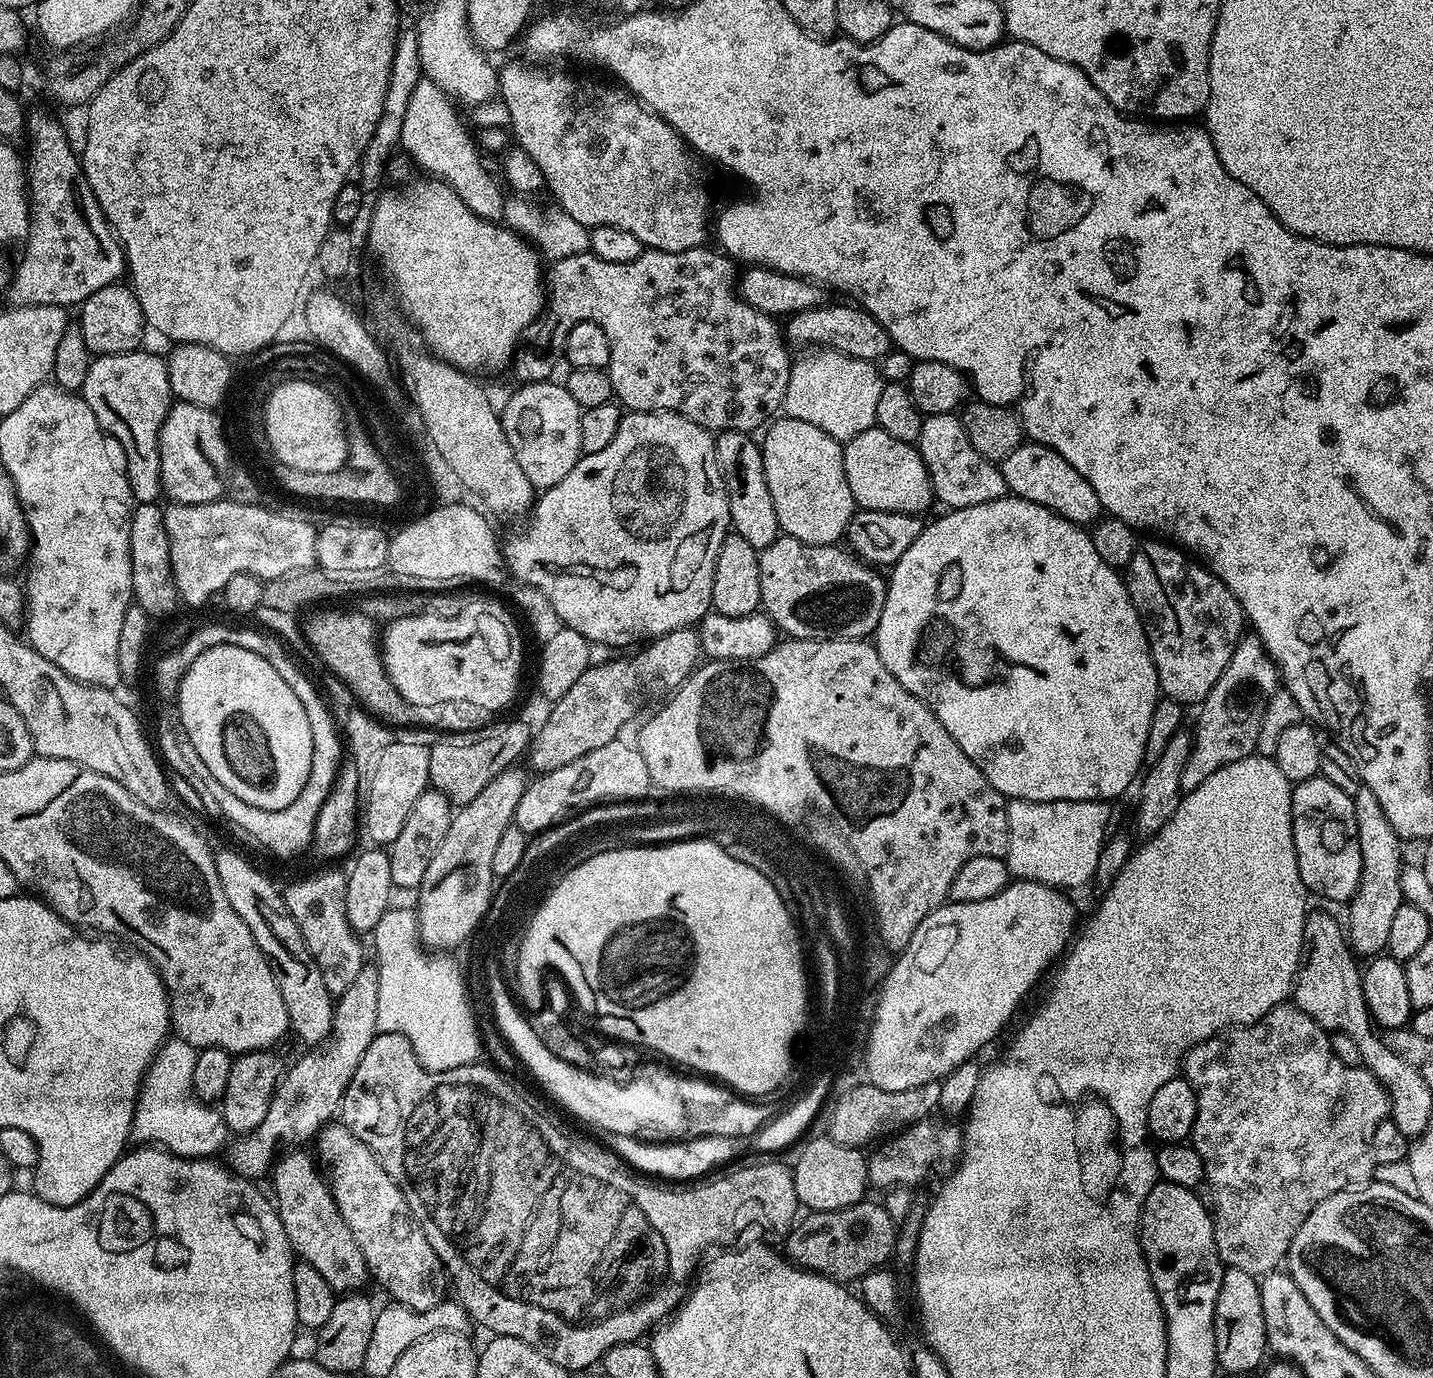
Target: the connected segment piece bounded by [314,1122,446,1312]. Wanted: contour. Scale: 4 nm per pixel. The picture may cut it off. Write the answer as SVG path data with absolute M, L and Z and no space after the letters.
M339 1122L325 1124L315 1137L315 1144L314 1152L326 1173L334 1202L346 1226L350 1226L350 1234L354 1234L362 1258L366 1258L371 1279L377 1280L395 1303L405 1304L416 1312L425 1312L439 1304L446 1296L444 1264L412 1217L412 1208L402 1190L394 1178L386 1174L370 1146L354 1138Z

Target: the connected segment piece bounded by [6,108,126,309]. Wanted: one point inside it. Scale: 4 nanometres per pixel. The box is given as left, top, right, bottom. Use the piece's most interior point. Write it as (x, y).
(71, 252)

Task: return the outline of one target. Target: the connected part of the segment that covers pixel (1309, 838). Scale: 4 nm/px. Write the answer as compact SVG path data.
M1319 774L1301 780L1292 790L1292 837L1298 858L1300 881L1309 893L1325 896L1328 900L1347 902L1360 888L1362 878L1362 850L1358 846L1358 822L1354 818L1354 802L1334 782L1326 782Z

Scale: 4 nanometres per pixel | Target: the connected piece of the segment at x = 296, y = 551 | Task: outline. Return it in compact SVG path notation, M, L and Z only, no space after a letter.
M221 498L213 504L173 504L169 503L164 508L164 521L166 522L166 534L170 538L170 562L172 563L172 573L176 579L176 589L180 591L181 601L187 604L204 604L212 595L223 593L226 582L234 578L234 574L245 572L251 576L256 576L262 581L282 578L288 575L292 570L303 569L306 567L317 566L316 562L316 533L317 525L312 525L310 521L303 520L300 516L287 516L284 512L271 512L267 506L242 505L238 501L232 501L229 498Z

